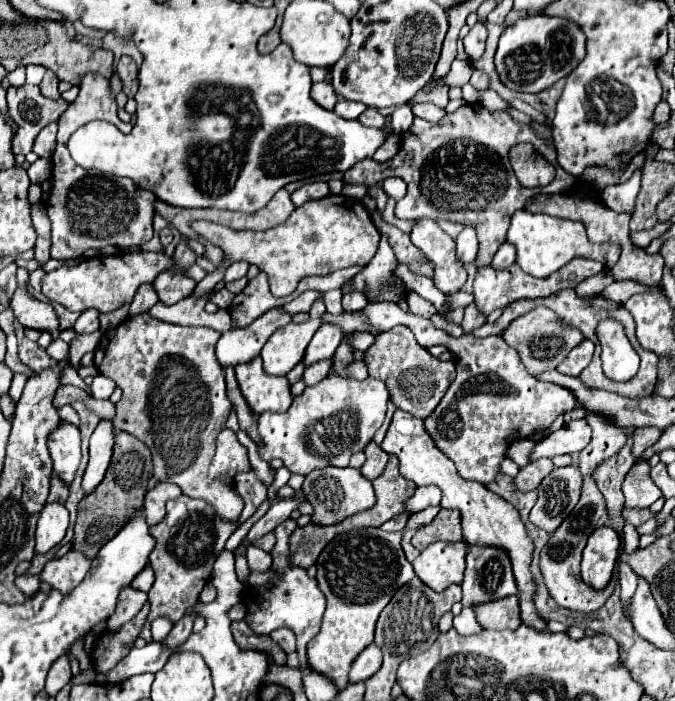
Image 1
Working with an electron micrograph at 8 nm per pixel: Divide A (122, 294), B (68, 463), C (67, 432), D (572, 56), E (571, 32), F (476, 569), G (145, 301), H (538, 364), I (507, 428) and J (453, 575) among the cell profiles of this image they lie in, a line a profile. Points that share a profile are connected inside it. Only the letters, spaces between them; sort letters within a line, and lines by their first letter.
A
B C
D E
F
G
H
I
J

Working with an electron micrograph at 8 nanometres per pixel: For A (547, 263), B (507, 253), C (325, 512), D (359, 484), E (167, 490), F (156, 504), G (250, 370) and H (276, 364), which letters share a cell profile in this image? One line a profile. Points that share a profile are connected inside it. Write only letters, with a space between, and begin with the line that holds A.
A
B
C D
E F
G
H

